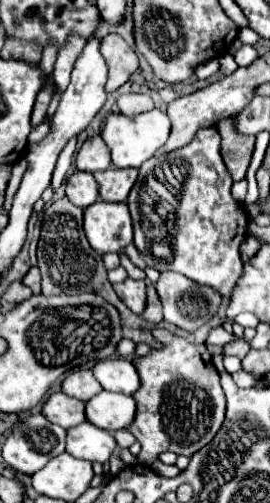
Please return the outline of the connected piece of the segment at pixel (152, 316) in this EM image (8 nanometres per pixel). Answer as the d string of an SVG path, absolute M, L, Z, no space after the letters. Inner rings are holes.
M150 285L148 287L148 303L146 303L146 311L142 313L146 321L150 323L160 323L162 321L162 303L160 303L160 297L156 293L156 287Z

